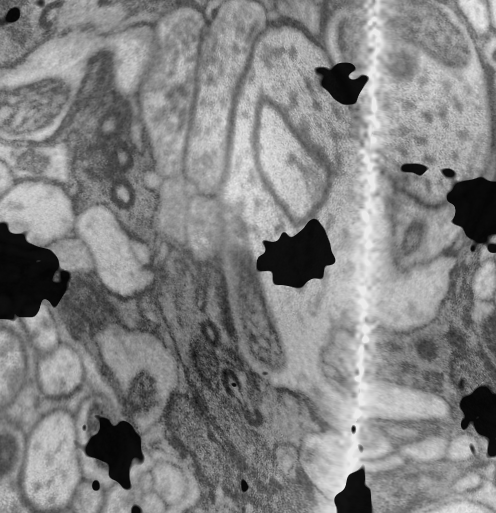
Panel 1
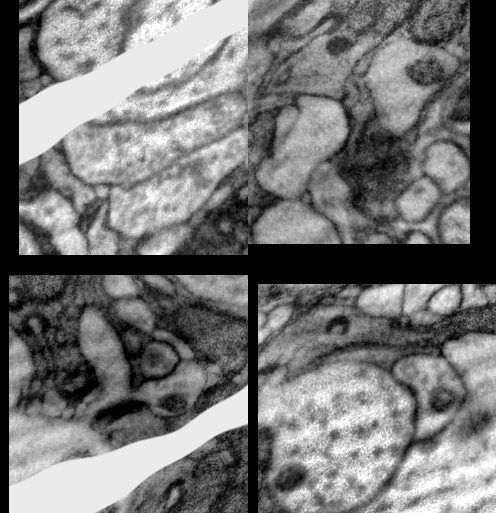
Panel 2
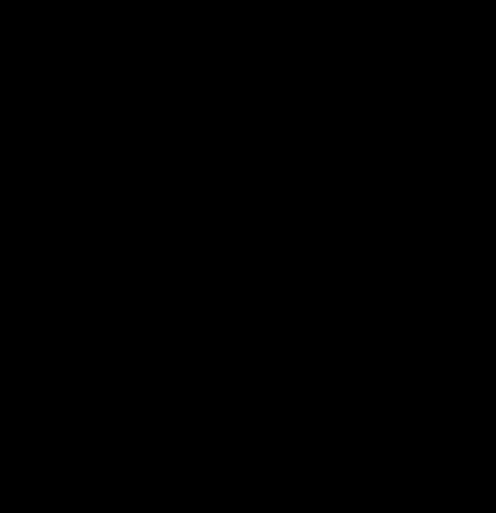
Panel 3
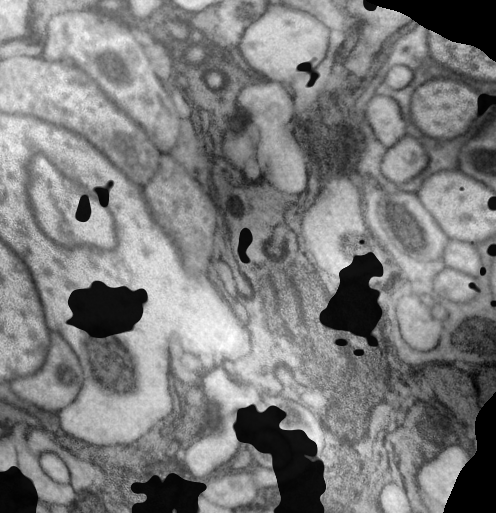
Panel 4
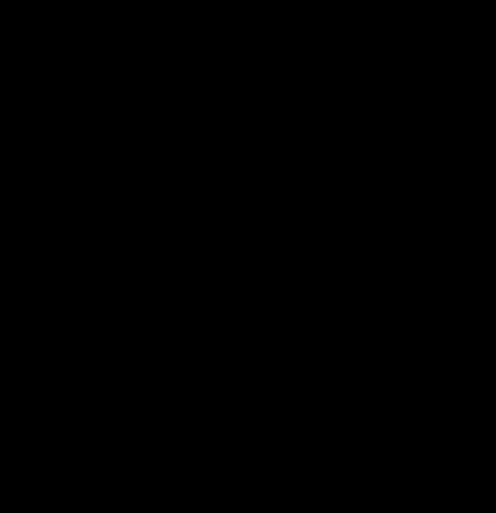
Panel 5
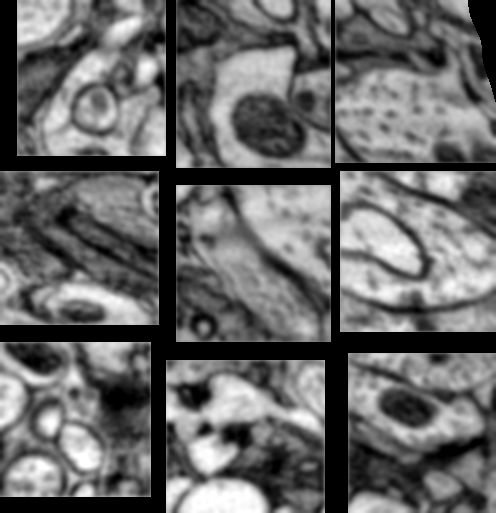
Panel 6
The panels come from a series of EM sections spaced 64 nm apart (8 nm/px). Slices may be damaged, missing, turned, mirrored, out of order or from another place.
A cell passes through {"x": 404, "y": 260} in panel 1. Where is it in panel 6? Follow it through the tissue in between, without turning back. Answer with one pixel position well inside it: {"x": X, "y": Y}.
{"x": 312, "y": 90}

